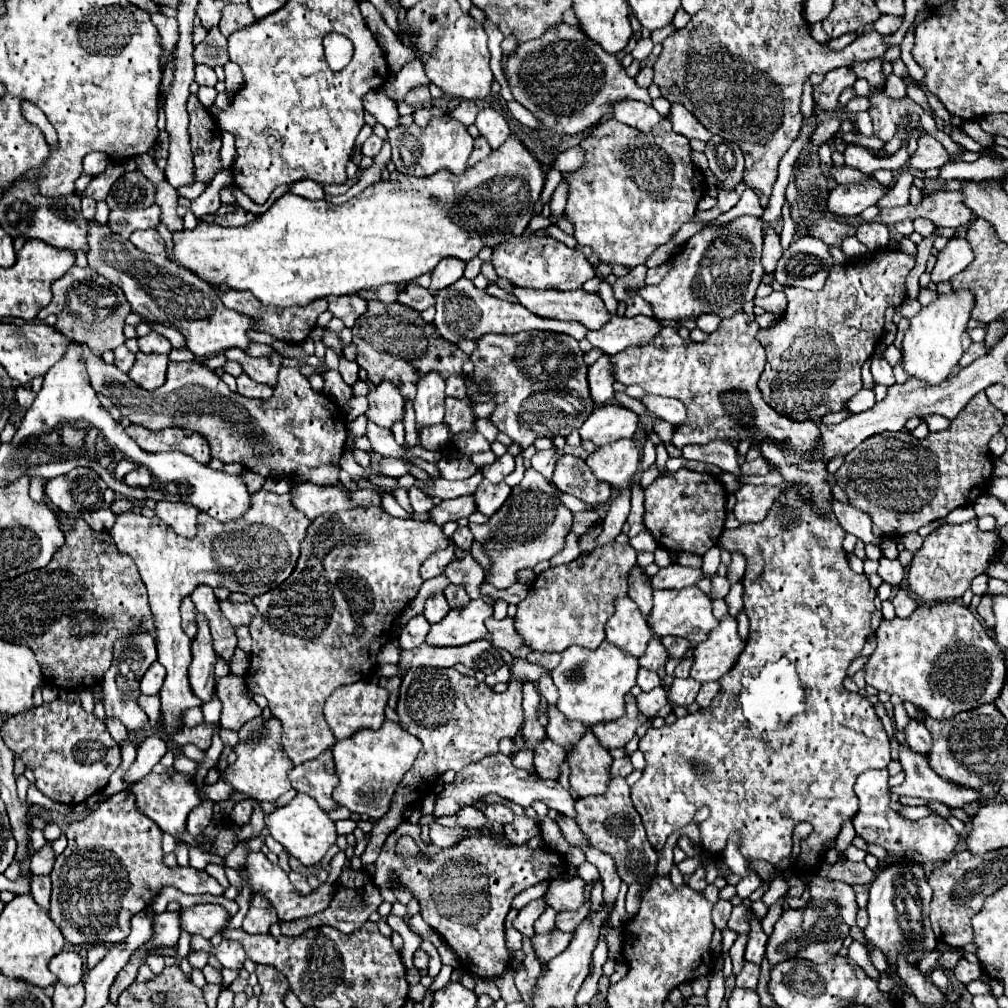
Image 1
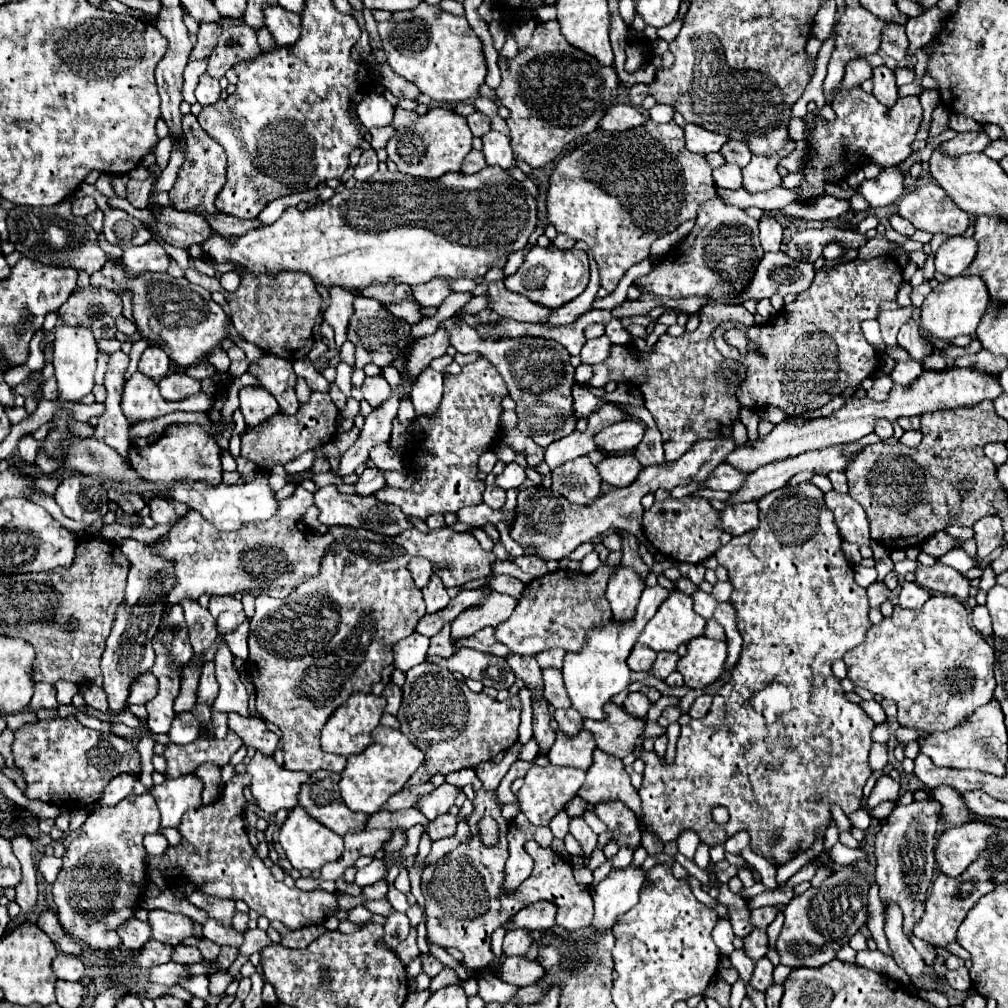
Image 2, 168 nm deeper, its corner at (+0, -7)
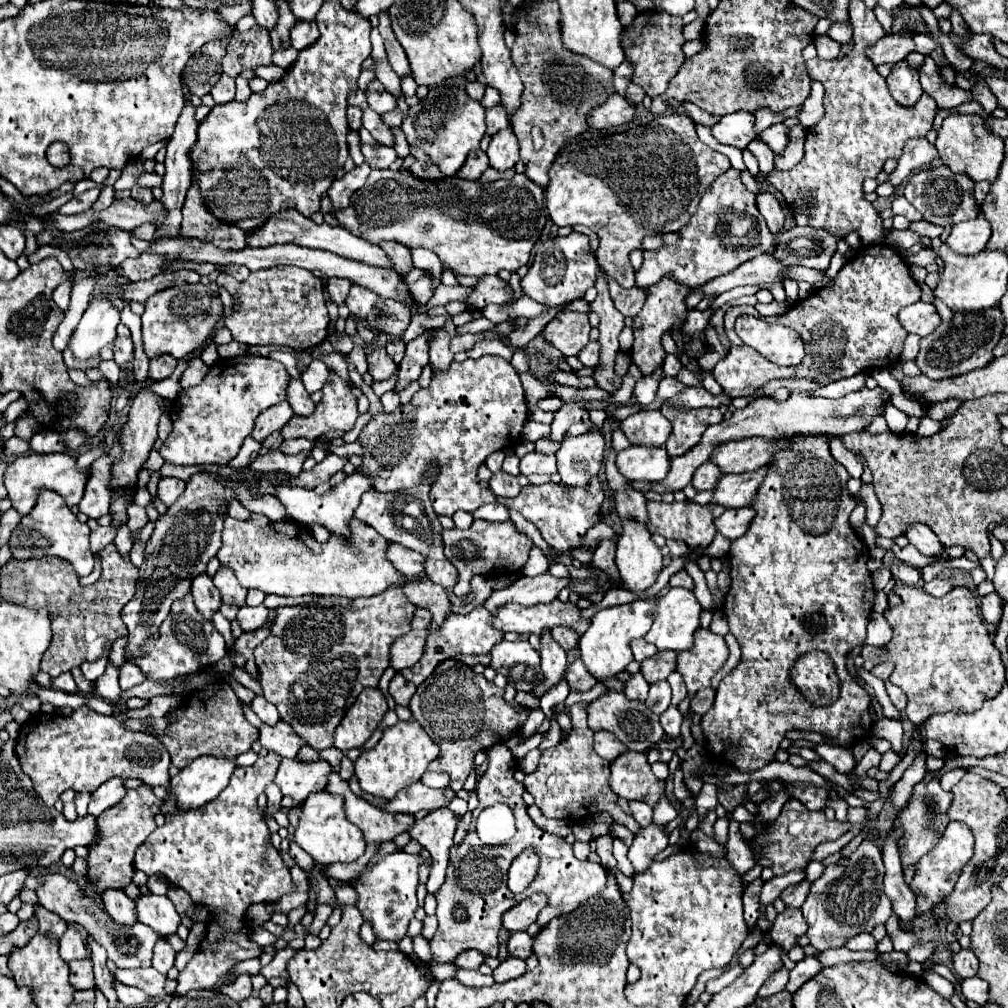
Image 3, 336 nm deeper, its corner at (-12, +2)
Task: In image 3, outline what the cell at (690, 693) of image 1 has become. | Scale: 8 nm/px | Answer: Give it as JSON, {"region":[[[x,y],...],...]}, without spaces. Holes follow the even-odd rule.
{"region":[[[669,705],[667,711],[661,715],[661,725],[667,733],[667,737],[677,737],[681,731],[681,723],[683,723],[683,715],[679,713],[679,709],[675,705]]]}

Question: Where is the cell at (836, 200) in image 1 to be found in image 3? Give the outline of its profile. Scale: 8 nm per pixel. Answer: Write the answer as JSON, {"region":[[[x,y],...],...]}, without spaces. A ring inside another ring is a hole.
{"region":[[[911,139],[905,145],[903,155],[899,157],[897,169],[889,175],[887,183],[891,183],[897,189],[905,179],[909,179],[921,167],[927,167],[935,157],[937,157],[937,149],[927,139]]]}

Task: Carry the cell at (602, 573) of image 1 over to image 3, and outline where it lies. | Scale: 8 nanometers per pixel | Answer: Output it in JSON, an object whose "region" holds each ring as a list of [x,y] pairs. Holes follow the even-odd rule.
{"region":[[[551,601],[545,605],[524,607],[520,605],[505,605],[493,617],[493,627],[501,631],[515,631],[523,635],[543,635],[545,629],[553,627],[569,627],[583,635],[589,629],[589,619],[581,617],[581,609],[567,601]]]}

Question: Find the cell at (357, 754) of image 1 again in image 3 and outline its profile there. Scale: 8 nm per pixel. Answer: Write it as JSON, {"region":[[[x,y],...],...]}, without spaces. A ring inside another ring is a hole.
{"region":[[[415,719],[399,721],[397,725],[383,729],[383,735],[373,749],[363,751],[359,755],[359,759],[355,761],[355,775],[365,793],[393,799],[401,789],[419,781],[427,765],[437,755],[439,755],[437,743],[433,743],[433,739],[425,733],[425,729]]]}

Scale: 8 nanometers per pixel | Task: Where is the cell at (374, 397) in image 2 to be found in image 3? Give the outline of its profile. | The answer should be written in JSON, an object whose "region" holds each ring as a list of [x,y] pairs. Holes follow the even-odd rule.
{"region":[[[383,347],[381,349],[373,349],[367,355],[367,363],[369,363],[369,373],[371,373],[373,381],[385,381],[385,379],[389,379],[397,371],[397,365],[385,353]]]}

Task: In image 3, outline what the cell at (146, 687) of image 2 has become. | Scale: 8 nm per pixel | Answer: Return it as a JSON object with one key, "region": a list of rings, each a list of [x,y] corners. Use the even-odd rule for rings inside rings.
{"region":[[[125,663],[123,667],[121,667],[121,671],[119,671],[119,683],[121,683],[121,689],[123,691],[129,691],[129,689],[133,689],[135,685],[139,685],[139,683],[143,683],[147,677],[145,677],[145,673],[135,665],[135,663]]]}

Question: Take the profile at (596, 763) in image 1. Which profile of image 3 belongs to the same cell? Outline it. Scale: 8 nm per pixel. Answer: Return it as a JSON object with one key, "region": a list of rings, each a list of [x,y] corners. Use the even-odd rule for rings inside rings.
{"region":[[[625,751],[625,755],[611,761],[609,769],[609,787],[613,793],[627,801],[643,801],[651,807],[659,803],[665,783],[651,773],[645,753]]]}

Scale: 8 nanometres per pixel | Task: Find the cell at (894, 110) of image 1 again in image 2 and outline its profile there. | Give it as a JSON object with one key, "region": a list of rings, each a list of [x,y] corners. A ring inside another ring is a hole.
{"region":[[[861,86],[835,90],[831,108],[835,110],[835,120],[829,122],[823,118],[815,118],[811,142],[807,144],[807,158],[799,166],[805,178],[795,188],[797,192],[795,200],[801,204],[823,196],[825,184],[839,186],[843,178],[861,168],[867,160],[873,160],[883,168],[907,160],[909,154],[913,152],[911,144],[923,120],[923,108],[917,96],[899,98],[893,108],[887,108],[881,102],[877,102],[875,96],[863,92]]]}

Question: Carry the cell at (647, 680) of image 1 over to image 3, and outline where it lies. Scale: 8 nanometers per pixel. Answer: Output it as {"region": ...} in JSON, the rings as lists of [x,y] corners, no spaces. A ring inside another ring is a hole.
{"region":[[[657,681],[657,683],[653,683],[645,705],[647,705],[653,713],[661,715],[661,713],[671,705],[671,685],[669,685],[667,681]]]}

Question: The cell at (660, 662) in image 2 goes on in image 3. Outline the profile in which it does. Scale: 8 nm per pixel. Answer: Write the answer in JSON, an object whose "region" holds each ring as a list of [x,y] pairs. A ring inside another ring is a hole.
{"region":[[[661,651],[655,657],[649,657],[641,663],[641,673],[649,683],[657,683],[661,679],[667,679],[675,671],[675,651]]]}

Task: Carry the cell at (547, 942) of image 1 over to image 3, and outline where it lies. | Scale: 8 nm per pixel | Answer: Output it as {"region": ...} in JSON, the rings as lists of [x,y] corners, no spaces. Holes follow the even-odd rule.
{"region":[[[507,957],[495,971],[493,971],[493,979],[497,983],[503,983],[503,981],[509,981],[509,979],[517,979],[519,975],[523,975],[527,971],[527,965],[523,959],[517,959],[517,957]]]}

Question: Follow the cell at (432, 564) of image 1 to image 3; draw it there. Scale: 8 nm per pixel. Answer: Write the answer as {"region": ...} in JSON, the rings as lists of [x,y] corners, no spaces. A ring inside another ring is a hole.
{"region":[[[389,543],[387,559],[393,563],[393,567],[399,573],[403,573],[409,579],[415,579],[417,575],[425,575],[425,557],[417,551],[401,547],[399,543]]]}

